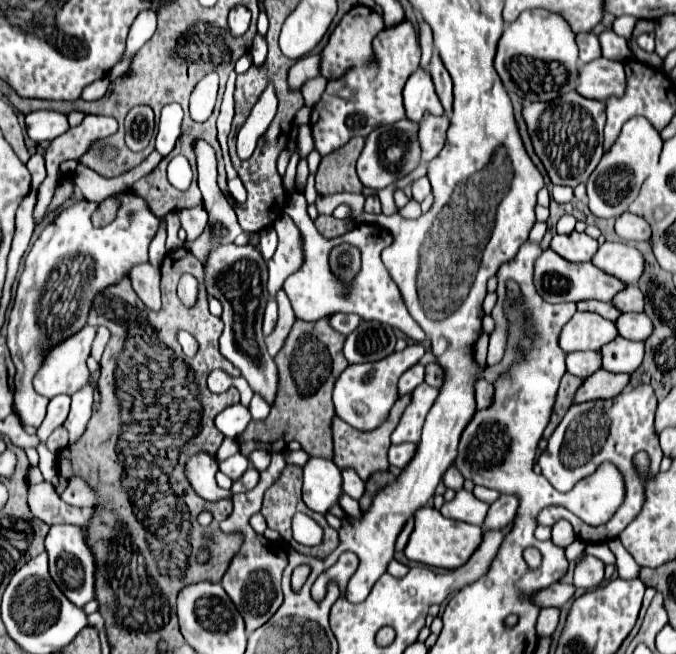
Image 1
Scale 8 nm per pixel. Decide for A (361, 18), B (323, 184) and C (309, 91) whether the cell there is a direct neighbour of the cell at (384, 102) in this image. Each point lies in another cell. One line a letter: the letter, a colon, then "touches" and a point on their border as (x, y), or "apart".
A: touches (361, 64)
B: touches (343, 144)
C: touches (321, 95)

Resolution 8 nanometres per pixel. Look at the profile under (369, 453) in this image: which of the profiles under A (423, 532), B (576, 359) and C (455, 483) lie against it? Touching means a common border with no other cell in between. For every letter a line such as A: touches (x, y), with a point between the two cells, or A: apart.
A: apart
B: apart
C: apart

